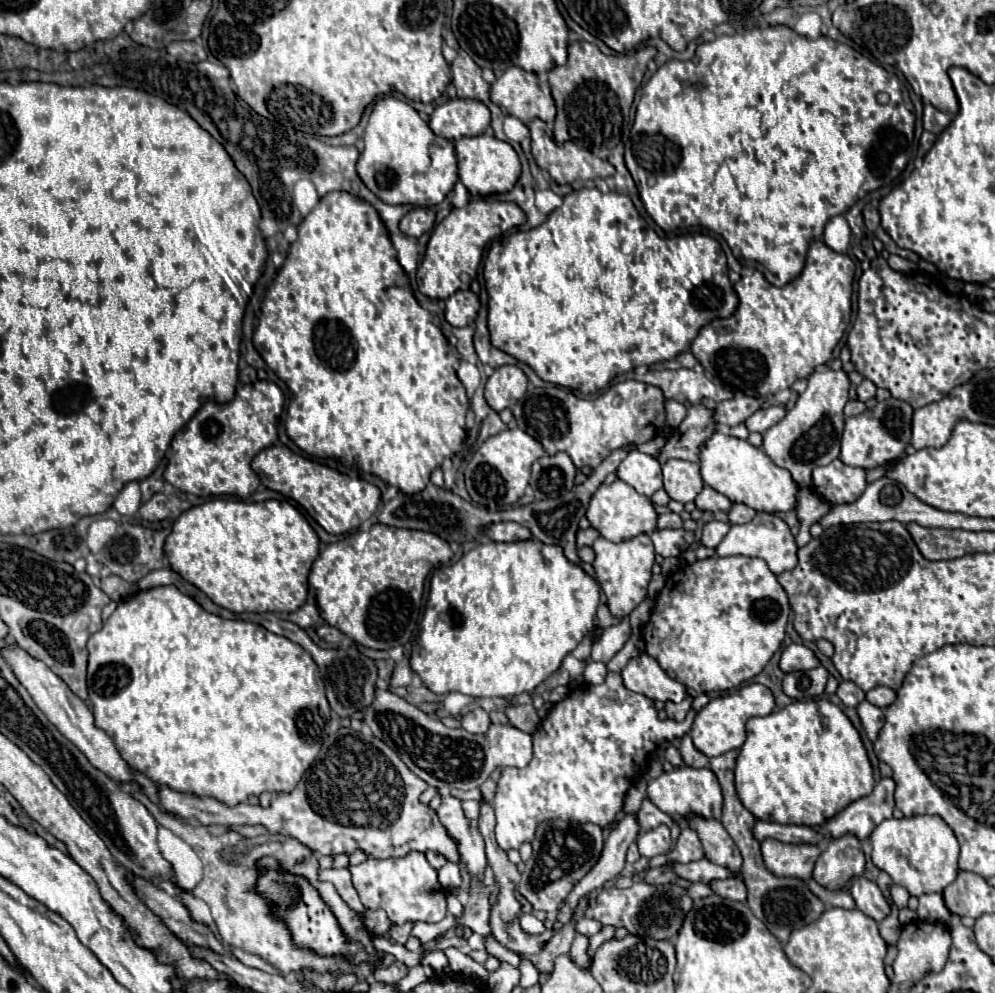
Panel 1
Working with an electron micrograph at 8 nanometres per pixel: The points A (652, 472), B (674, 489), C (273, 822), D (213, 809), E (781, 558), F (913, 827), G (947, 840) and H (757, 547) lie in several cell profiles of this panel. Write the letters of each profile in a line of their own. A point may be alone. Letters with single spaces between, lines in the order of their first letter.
A
B
C D
E H
F G

